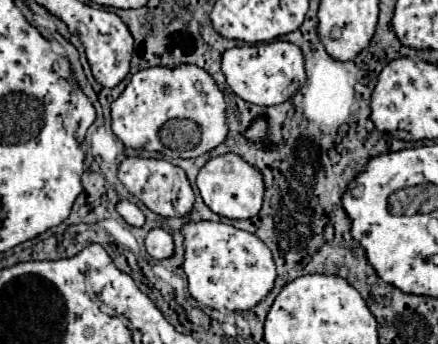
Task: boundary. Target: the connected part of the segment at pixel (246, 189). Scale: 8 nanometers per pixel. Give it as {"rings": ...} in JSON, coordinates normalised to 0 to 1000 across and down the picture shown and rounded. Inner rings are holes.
{"rings":[[[523,442],[514,453],[482,459],[450,512],[450,547],[459,558],[463,587],[482,605],[482,616],[527,634],[527,640],[555,640],[555,634],[578,634],[591,622],[605,576],[605,529],[600,529],[600,500],[559,471],[546,448]]]}

